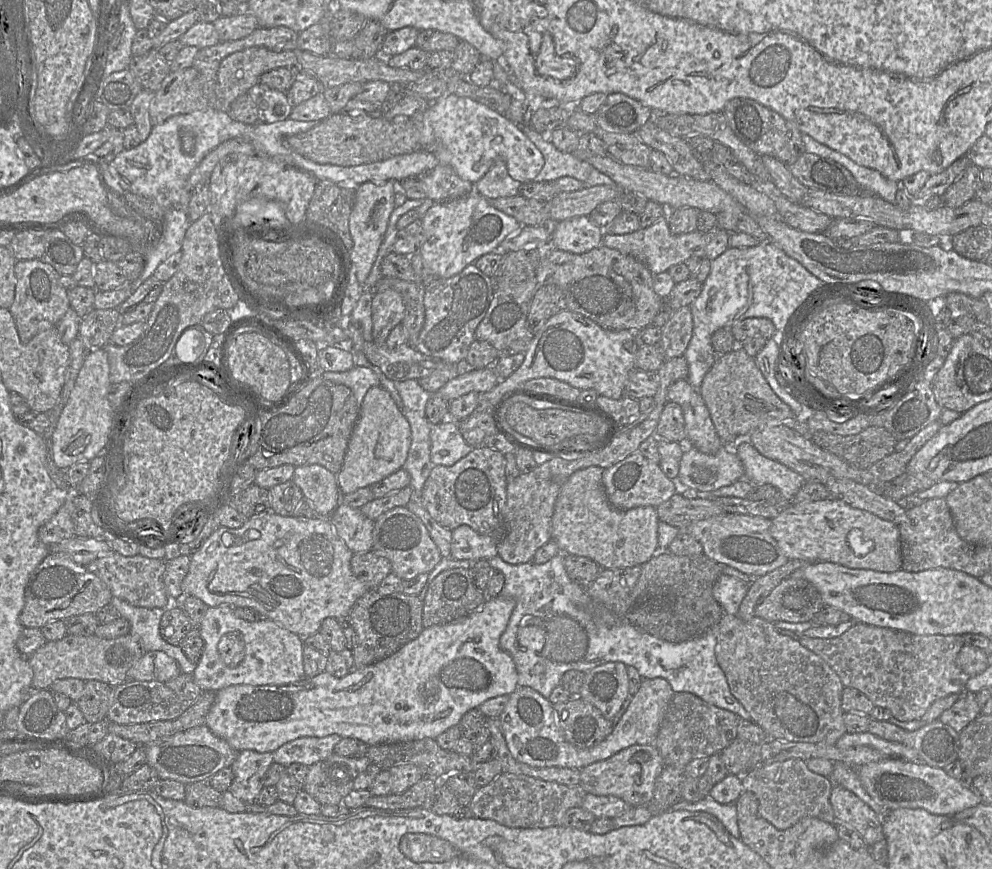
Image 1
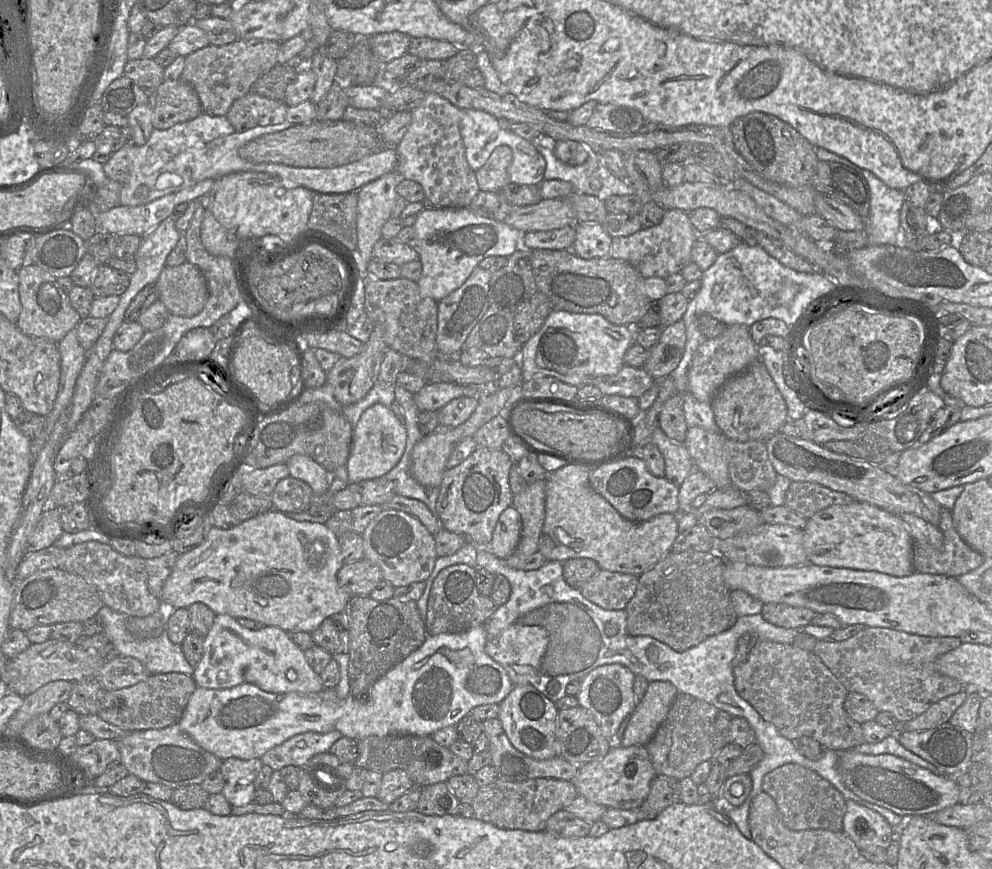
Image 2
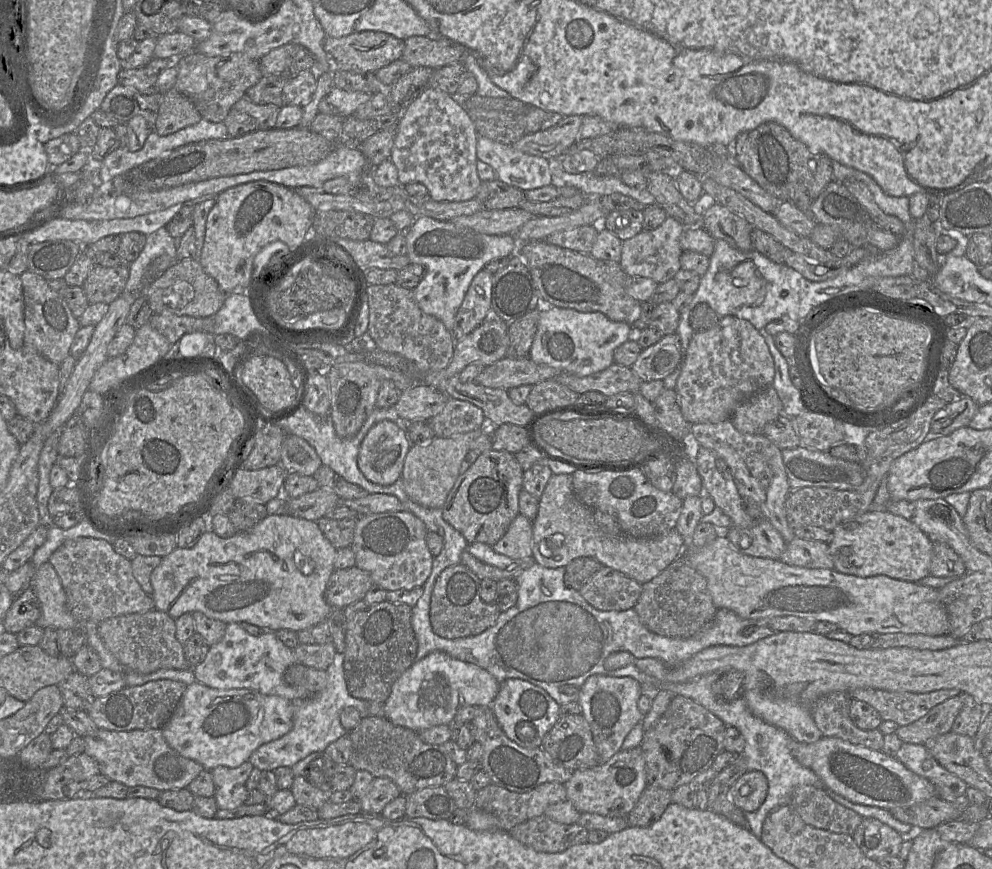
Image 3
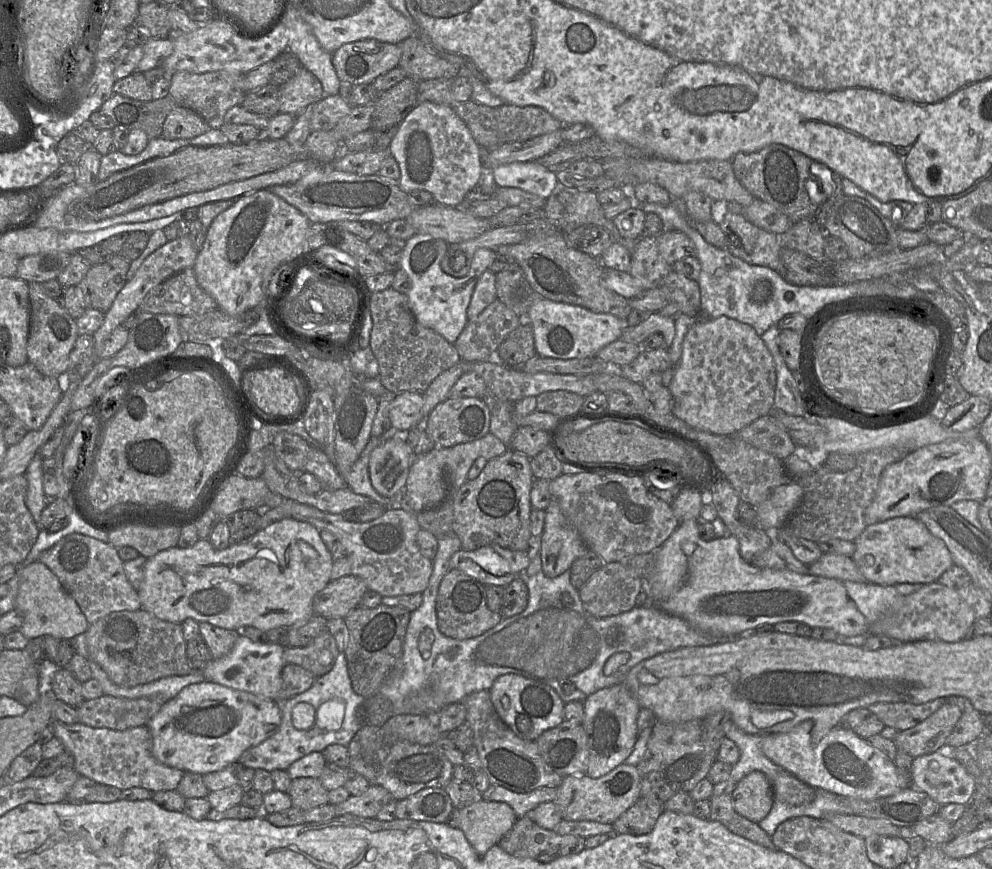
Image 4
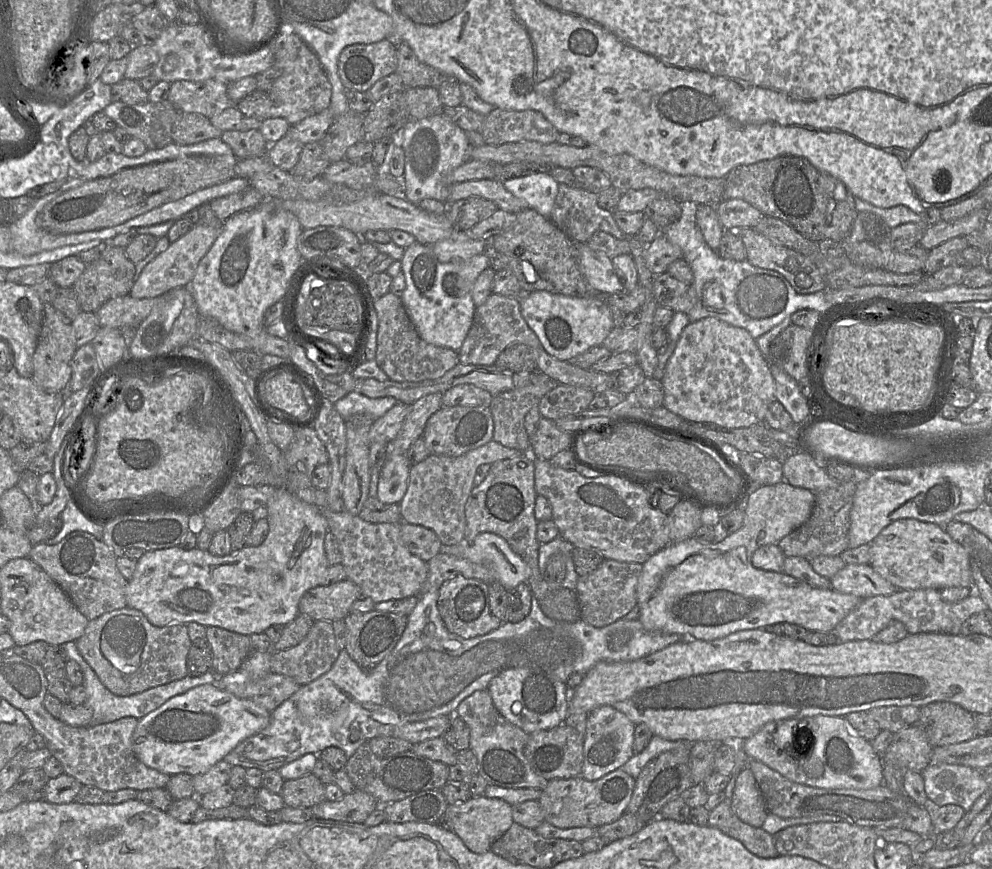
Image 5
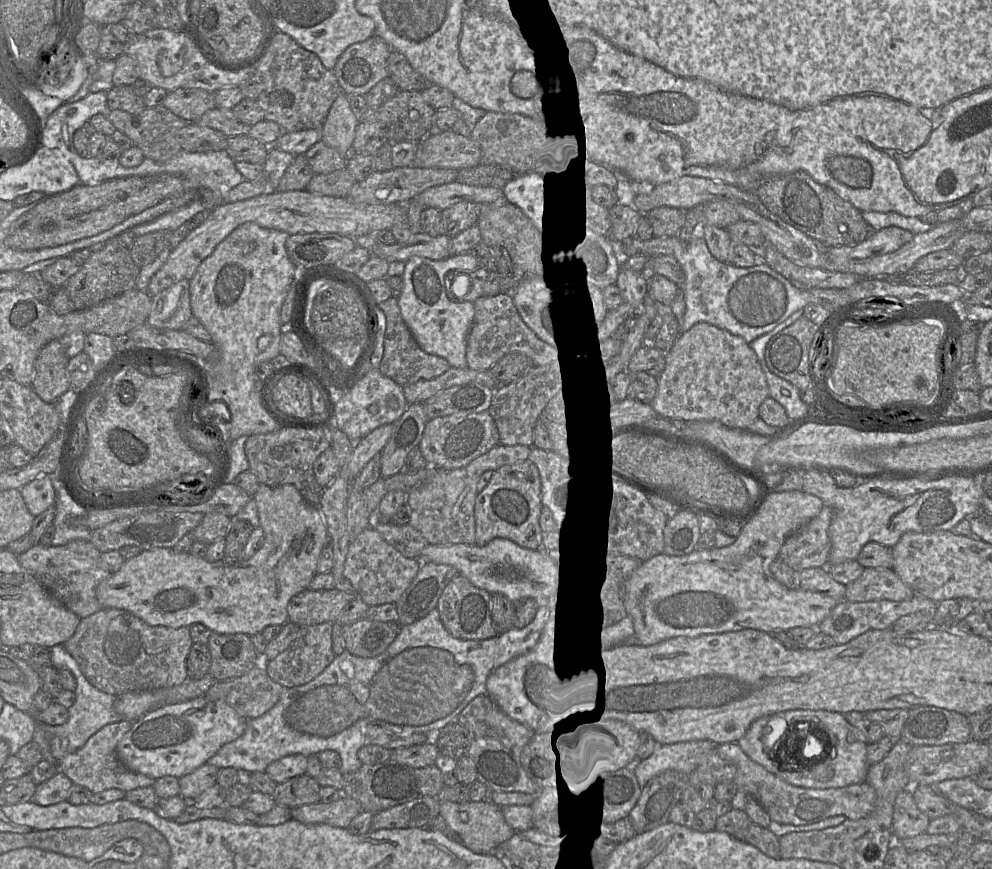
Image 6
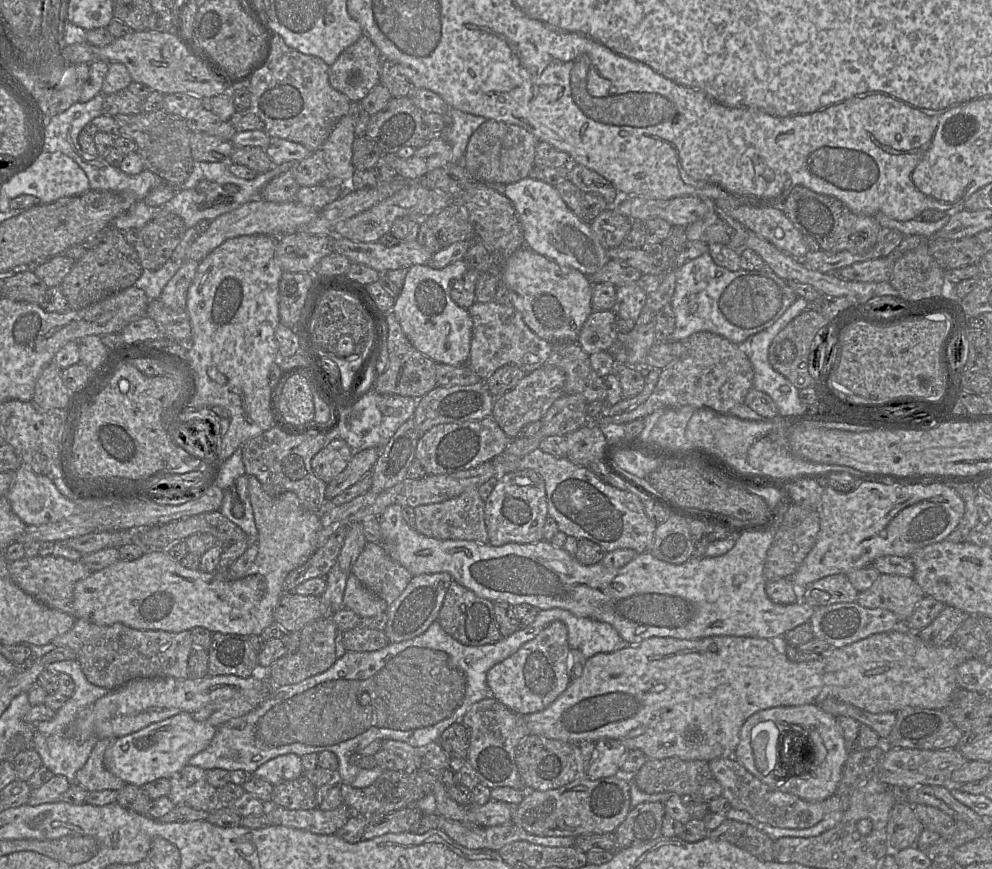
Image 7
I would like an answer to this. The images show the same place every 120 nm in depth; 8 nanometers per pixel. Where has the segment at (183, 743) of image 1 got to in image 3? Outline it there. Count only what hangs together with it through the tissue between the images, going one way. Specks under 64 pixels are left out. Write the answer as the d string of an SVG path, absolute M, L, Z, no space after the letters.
M161 728L110 731L98 729L83 737L84 753L99 765L100 773L110 781L127 787L145 786L162 791L186 788L204 769L198 762L185 758L166 742Z

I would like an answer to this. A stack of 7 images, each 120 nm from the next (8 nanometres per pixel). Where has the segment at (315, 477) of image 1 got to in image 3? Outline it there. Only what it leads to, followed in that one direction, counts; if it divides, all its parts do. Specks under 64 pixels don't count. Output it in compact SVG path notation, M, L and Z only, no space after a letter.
M286 435L281 447L280 464L287 473L313 476L322 462L315 449L305 439Z

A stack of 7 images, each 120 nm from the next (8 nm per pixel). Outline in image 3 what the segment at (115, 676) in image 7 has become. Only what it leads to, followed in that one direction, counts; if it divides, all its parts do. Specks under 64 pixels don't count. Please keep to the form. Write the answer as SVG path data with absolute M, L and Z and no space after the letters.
M157 609L108 618L98 624L97 632L105 647L120 663L138 673L191 667L184 655L183 644L176 638L175 619Z

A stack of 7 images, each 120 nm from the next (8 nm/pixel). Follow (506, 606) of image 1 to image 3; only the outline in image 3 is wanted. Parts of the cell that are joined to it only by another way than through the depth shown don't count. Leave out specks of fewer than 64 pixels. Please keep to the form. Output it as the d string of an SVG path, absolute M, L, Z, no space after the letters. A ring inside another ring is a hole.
M435 651L416 661L392 685L389 697L383 704L383 715L392 723L422 731L433 726L450 725L456 714L466 706L491 707L498 694L500 683L486 670L471 663L450 657L446 653ZM197 681L188 685L181 700L176 706L169 720L161 727L163 736L167 744L175 750L179 755L194 760L201 764L205 770L212 770L218 766L226 766L235 768L246 762L251 754L261 745L274 741L287 734L293 727L293 703L286 698L276 695L264 695L256 690L248 688L233 688L233 689L216 689L206 686Z

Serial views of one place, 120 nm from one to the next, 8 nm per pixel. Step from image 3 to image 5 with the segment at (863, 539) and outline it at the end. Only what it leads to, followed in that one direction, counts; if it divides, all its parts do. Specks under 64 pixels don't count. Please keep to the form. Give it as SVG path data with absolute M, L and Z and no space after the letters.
M899 519L887 525L870 543L869 565L898 590L974 589L967 550L953 540L943 526L917 519Z

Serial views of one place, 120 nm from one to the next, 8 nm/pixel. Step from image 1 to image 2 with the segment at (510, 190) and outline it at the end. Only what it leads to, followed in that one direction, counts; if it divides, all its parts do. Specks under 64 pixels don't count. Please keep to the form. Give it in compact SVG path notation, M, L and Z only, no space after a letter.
M499 146L486 163L475 172L480 192L500 192L510 183L509 166L512 151L508 146Z

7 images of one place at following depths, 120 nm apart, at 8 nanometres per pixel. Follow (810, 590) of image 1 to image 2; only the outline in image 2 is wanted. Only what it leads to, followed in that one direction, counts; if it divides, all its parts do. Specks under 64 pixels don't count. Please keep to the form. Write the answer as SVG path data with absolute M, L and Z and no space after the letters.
M766 603L763 605L761 615L764 619L776 626L798 629L812 623L815 611L794 607L782 603Z

